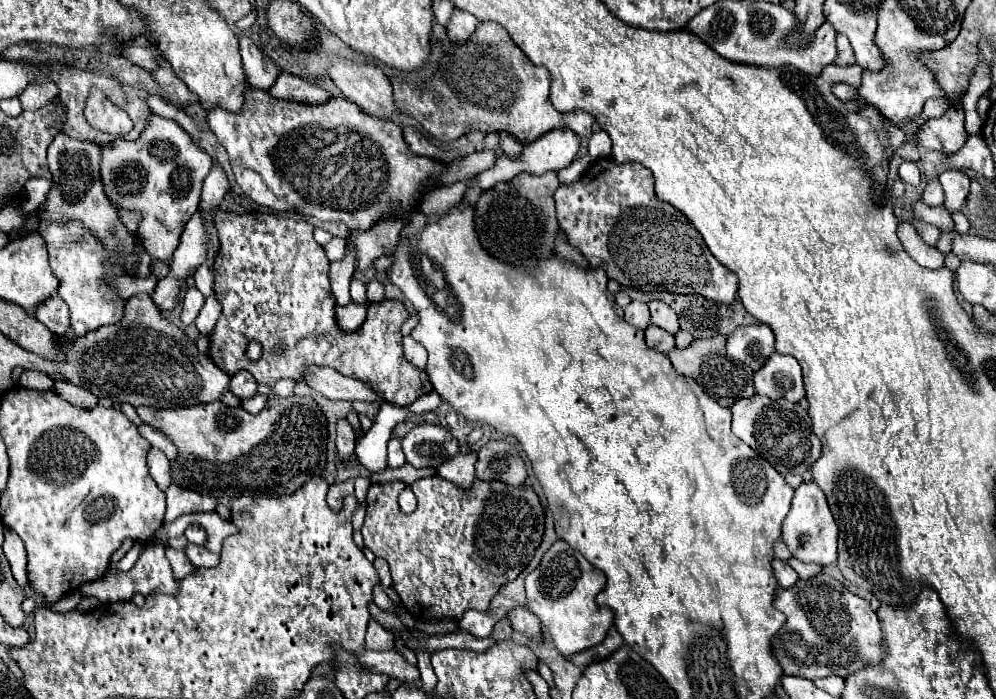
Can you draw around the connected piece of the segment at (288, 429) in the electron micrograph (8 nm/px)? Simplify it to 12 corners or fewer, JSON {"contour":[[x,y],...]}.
{"contour":[[270,395],[138,407],[180,489],[280,497],[322,475],[326,417]]}

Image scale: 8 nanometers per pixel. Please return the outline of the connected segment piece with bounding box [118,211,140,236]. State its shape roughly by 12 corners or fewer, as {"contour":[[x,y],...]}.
{"contour":[[118,211],[120,221],[136,236],[140,215],[134,211]]}

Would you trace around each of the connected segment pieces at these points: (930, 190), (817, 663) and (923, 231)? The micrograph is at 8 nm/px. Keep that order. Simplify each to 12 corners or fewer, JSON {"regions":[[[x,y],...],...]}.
{"regions":[[[938,179],[928,181],[922,201],[930,207],[944,203]],[[820,573],[778,589],[786,675],[848,677],[884,661],[866,599]],[[914,219],[916,231],[922,235],[924,243],[936,247],[940,235],[936,227],[924,225]]]}

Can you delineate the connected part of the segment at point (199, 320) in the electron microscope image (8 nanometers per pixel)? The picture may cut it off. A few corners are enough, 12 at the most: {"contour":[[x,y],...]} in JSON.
{"contour":[[208,297],[196,327],[202,335],[210,335],[222,313],[216,297]]}

